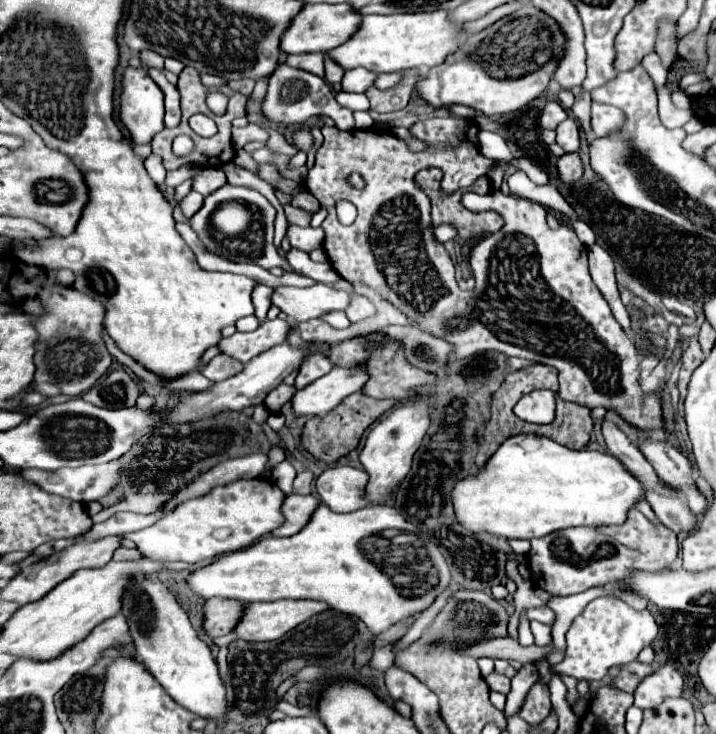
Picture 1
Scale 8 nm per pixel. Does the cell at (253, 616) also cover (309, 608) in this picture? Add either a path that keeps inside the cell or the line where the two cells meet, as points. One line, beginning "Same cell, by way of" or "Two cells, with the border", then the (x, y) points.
Same cell, by way of (289, 616)

